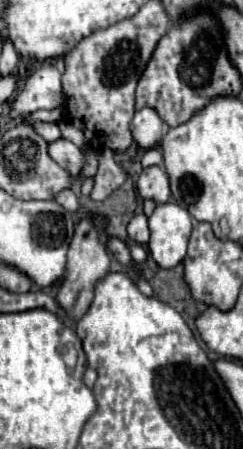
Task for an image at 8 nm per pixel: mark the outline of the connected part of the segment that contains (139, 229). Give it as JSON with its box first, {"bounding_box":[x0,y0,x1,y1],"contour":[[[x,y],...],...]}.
{"bounding_box":[128,214,150,244],"contour":[[[144,214],[132,216],[132,220],[128,222],[128,236],[130,236],[130,240],[134,240],[138,244],[146,244],[148,242],[150,230],[148,230],[148,218]]]}

